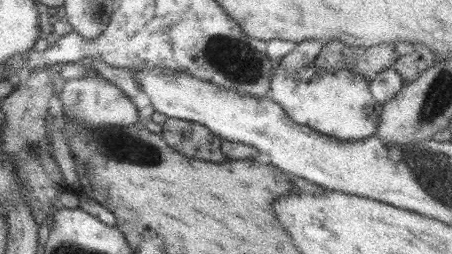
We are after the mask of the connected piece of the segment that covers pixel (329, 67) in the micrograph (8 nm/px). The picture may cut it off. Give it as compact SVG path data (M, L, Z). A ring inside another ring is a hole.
M333 39L322 45L313 64L329 72L344 69L357 73L370 82L374 75L391 67L396 59L392 45L381 43L373 47L349 47Z

